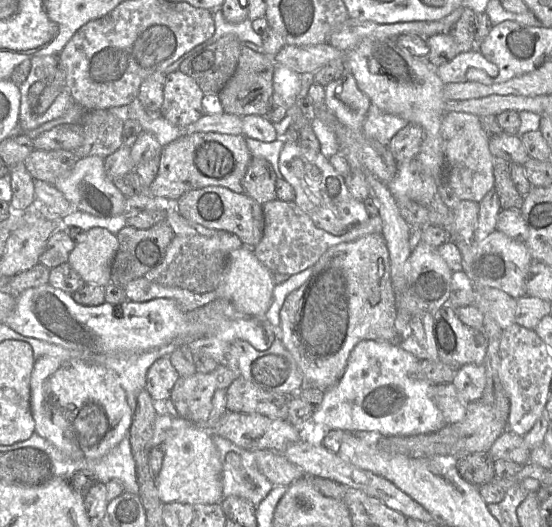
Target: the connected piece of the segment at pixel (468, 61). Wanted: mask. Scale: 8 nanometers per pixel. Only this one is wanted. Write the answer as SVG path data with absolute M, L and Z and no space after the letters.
M476 48L461 52L451 61L436 67L436 72L445 83L466 82L466 72L469 69L478 69L485 72L489 77L498 75L498 68L488 61Z

